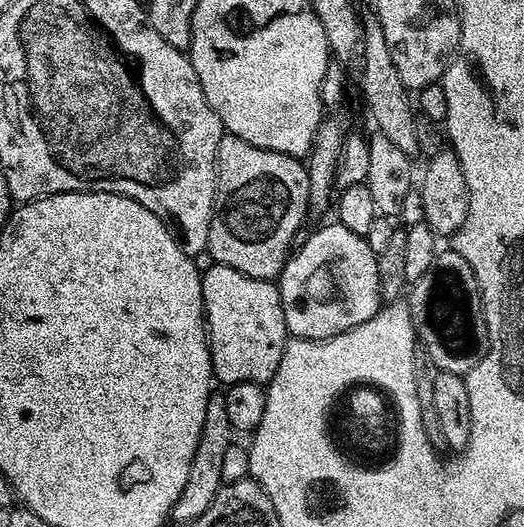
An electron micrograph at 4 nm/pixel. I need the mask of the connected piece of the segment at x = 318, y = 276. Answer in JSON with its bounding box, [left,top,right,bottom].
[277,222,381,340]

